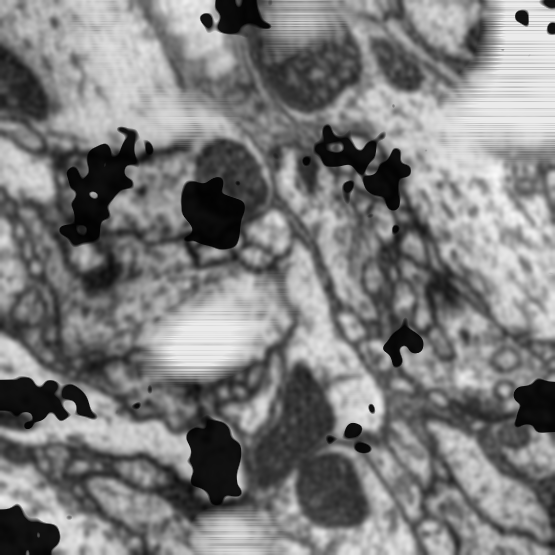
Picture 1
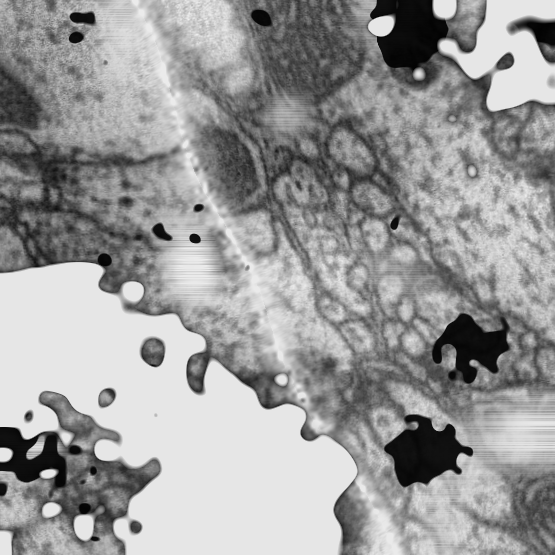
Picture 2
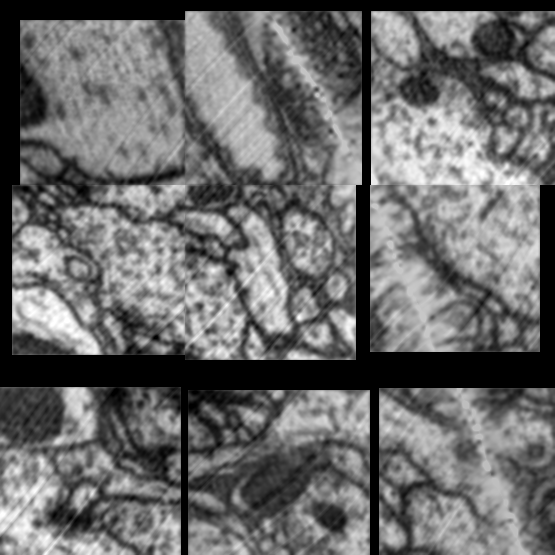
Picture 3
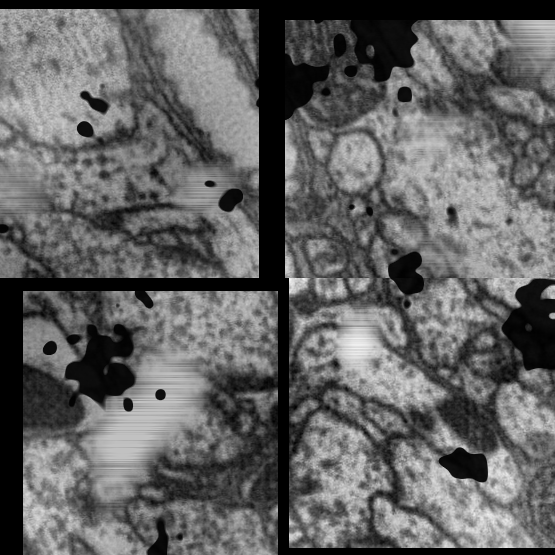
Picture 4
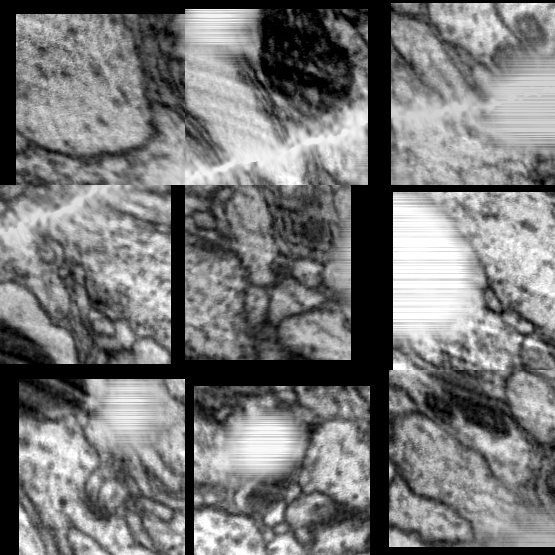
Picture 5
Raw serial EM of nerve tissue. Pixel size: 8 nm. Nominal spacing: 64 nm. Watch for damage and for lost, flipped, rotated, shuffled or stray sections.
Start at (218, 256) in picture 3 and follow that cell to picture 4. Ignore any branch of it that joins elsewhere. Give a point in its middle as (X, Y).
(191, 240)

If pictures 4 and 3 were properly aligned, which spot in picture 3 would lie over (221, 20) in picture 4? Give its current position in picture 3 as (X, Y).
(238, 38)

